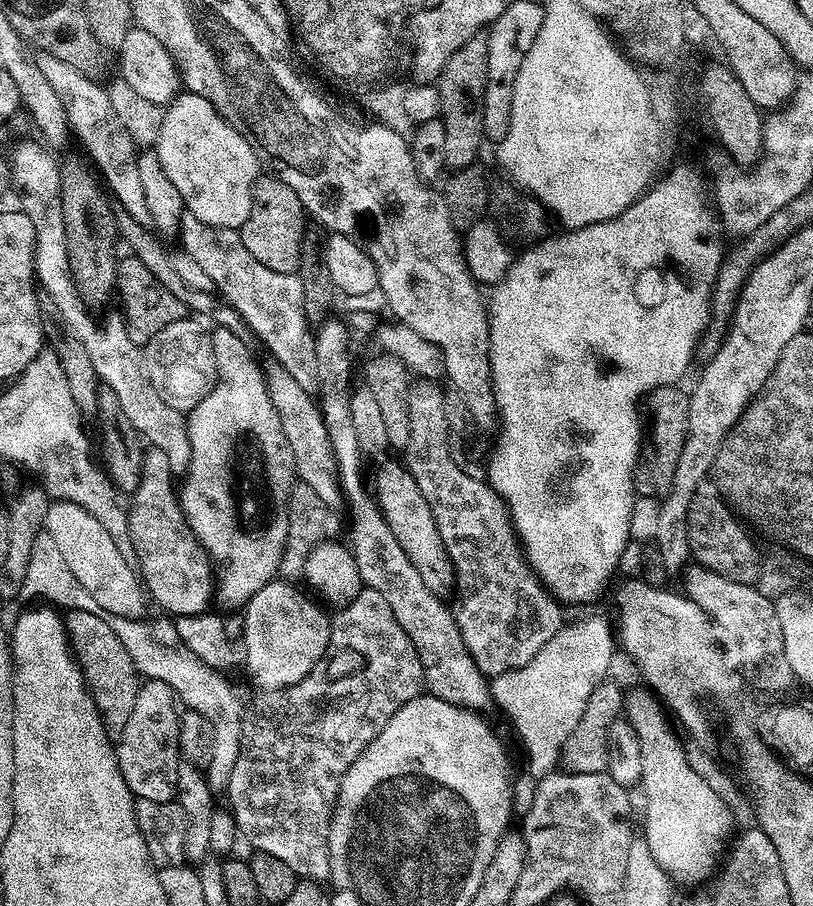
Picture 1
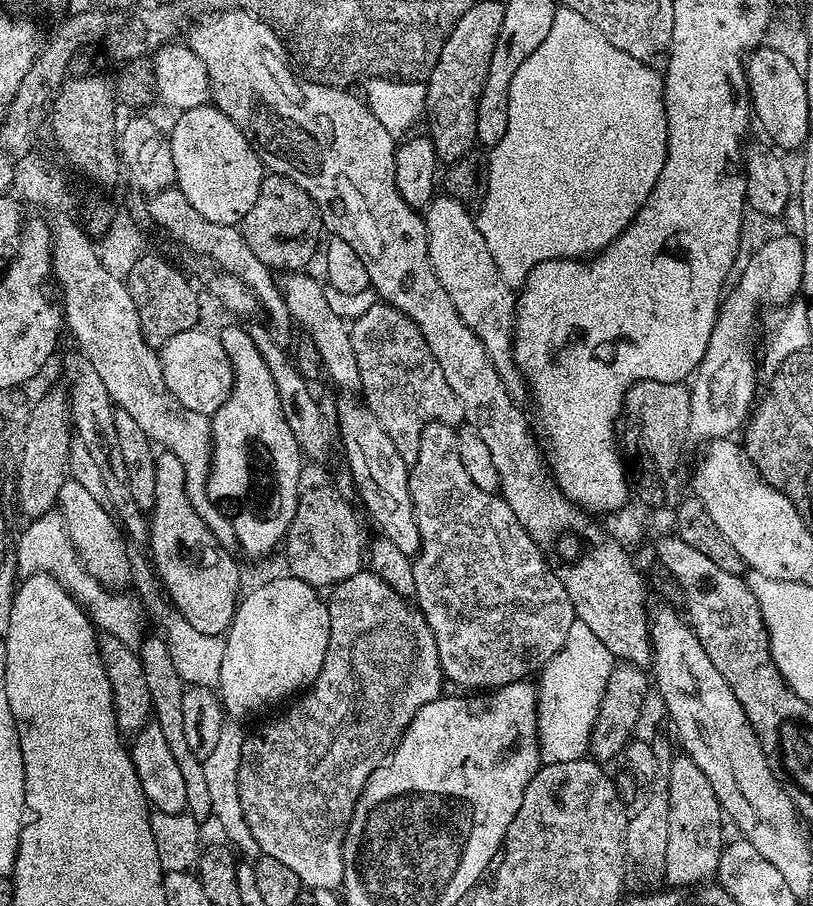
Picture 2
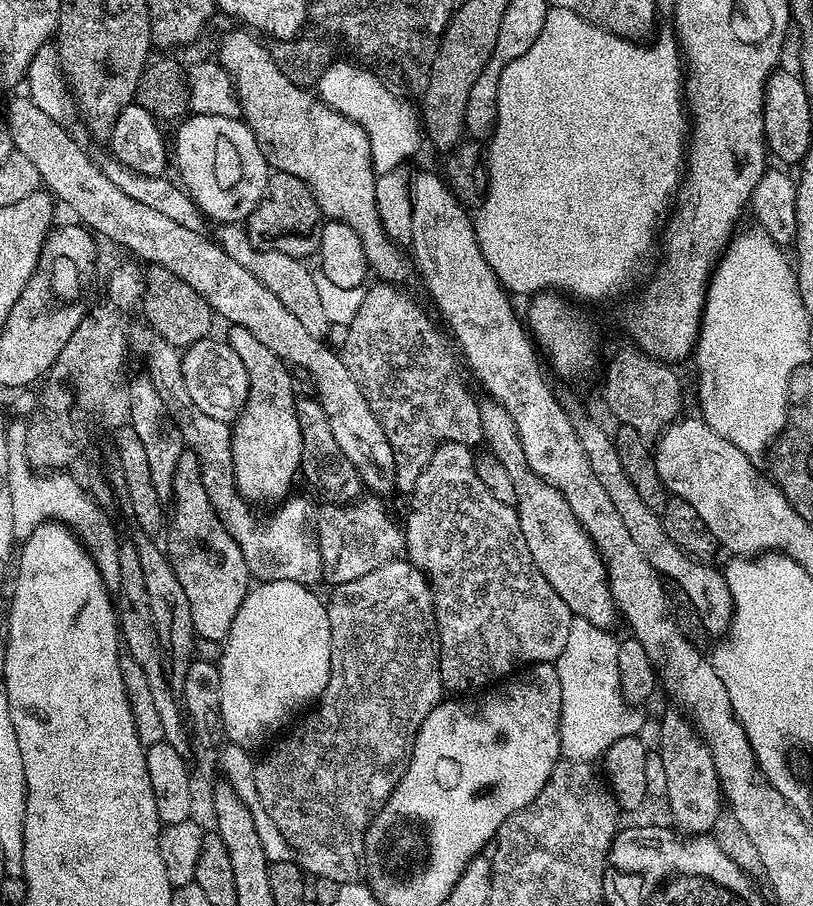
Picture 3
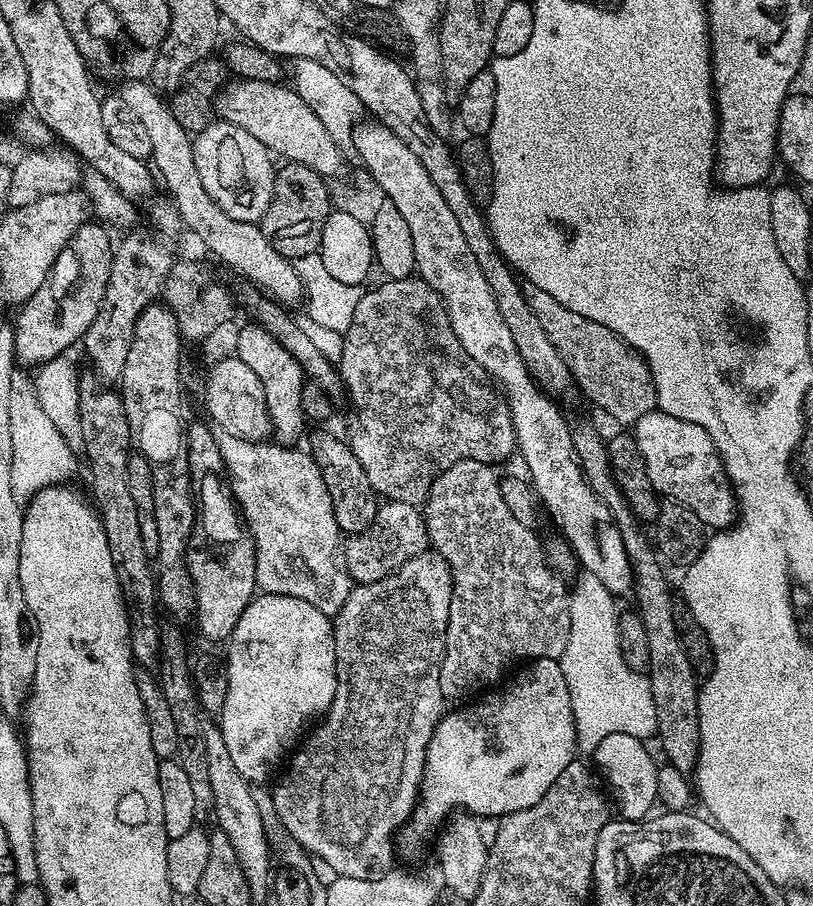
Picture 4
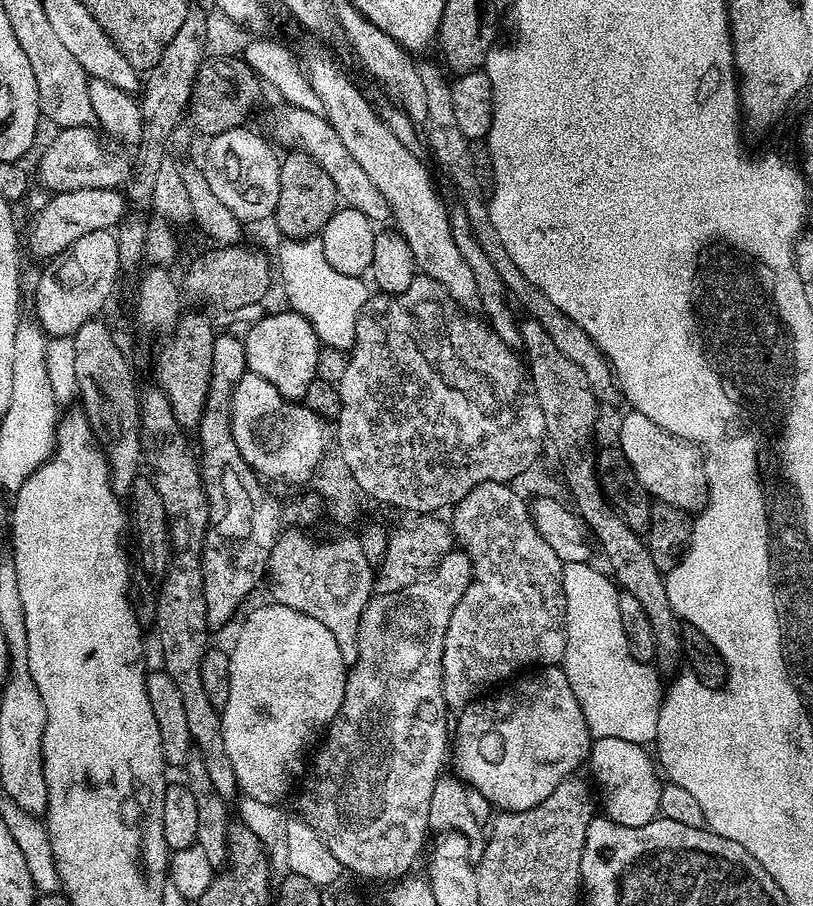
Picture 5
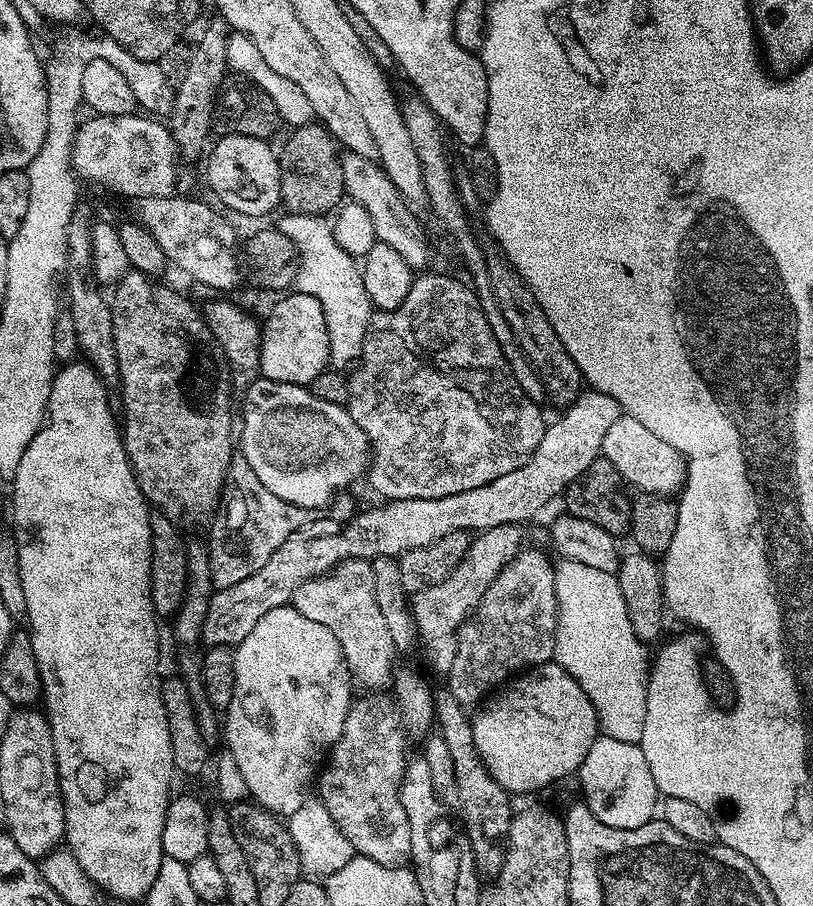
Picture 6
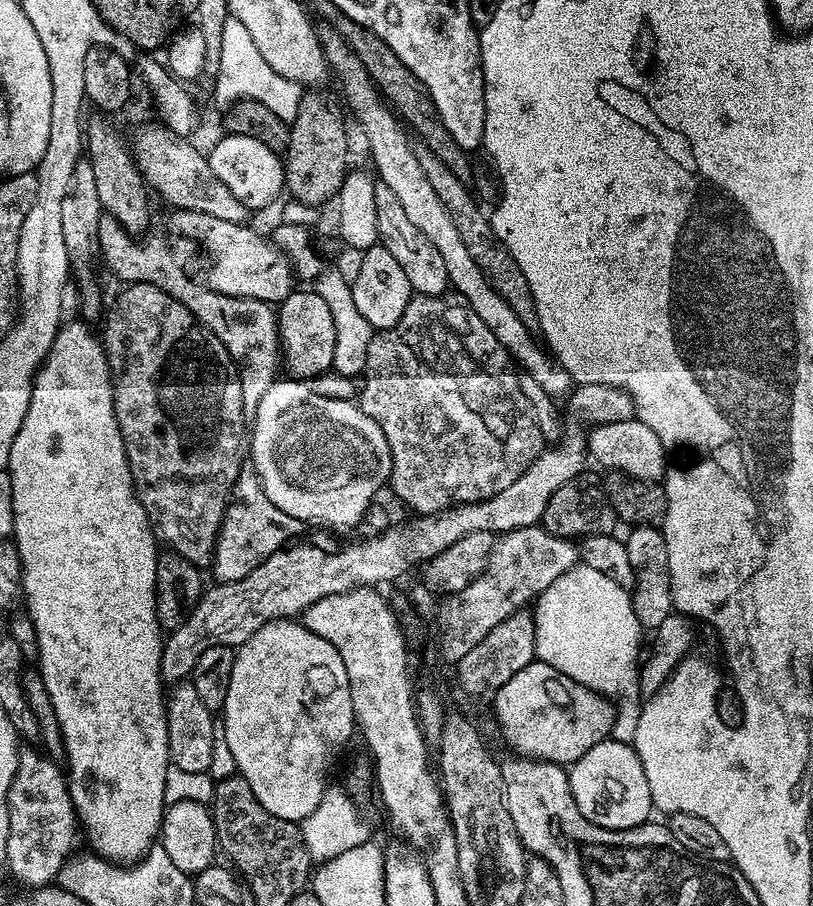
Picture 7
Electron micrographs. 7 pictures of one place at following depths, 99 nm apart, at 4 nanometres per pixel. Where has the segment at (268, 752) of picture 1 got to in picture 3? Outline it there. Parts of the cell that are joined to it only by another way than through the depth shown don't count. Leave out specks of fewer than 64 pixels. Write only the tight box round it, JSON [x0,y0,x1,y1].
[253,558,445,885]

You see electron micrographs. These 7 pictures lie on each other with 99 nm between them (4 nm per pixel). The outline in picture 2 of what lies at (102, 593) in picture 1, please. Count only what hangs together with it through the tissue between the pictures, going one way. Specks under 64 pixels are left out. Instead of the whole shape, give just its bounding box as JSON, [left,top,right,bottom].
[56,478,130,590]

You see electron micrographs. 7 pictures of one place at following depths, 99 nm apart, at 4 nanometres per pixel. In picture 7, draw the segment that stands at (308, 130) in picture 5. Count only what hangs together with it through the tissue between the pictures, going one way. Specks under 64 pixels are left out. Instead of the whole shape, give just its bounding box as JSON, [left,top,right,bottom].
[374,183,450,296]

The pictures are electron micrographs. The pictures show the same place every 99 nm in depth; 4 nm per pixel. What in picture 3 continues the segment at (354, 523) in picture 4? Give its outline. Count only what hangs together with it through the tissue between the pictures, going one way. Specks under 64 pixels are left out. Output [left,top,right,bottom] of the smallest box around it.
[296,395,362,504]

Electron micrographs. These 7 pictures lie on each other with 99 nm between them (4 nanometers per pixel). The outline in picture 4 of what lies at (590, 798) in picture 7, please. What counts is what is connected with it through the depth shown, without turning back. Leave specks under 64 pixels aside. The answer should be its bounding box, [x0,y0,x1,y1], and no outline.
[594,734,658,822]

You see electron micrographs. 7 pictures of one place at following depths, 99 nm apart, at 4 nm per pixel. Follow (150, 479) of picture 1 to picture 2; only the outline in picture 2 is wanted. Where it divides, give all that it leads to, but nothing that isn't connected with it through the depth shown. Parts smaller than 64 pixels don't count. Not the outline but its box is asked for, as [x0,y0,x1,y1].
[147,451,242,636]

